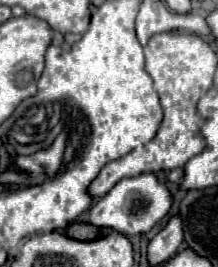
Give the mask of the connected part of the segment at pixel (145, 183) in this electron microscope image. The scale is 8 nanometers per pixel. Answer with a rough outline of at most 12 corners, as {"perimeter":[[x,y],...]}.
{"perimeter":[[154,174],[124,178],[88,210],[96,228],[150,232],[172,198]]}

